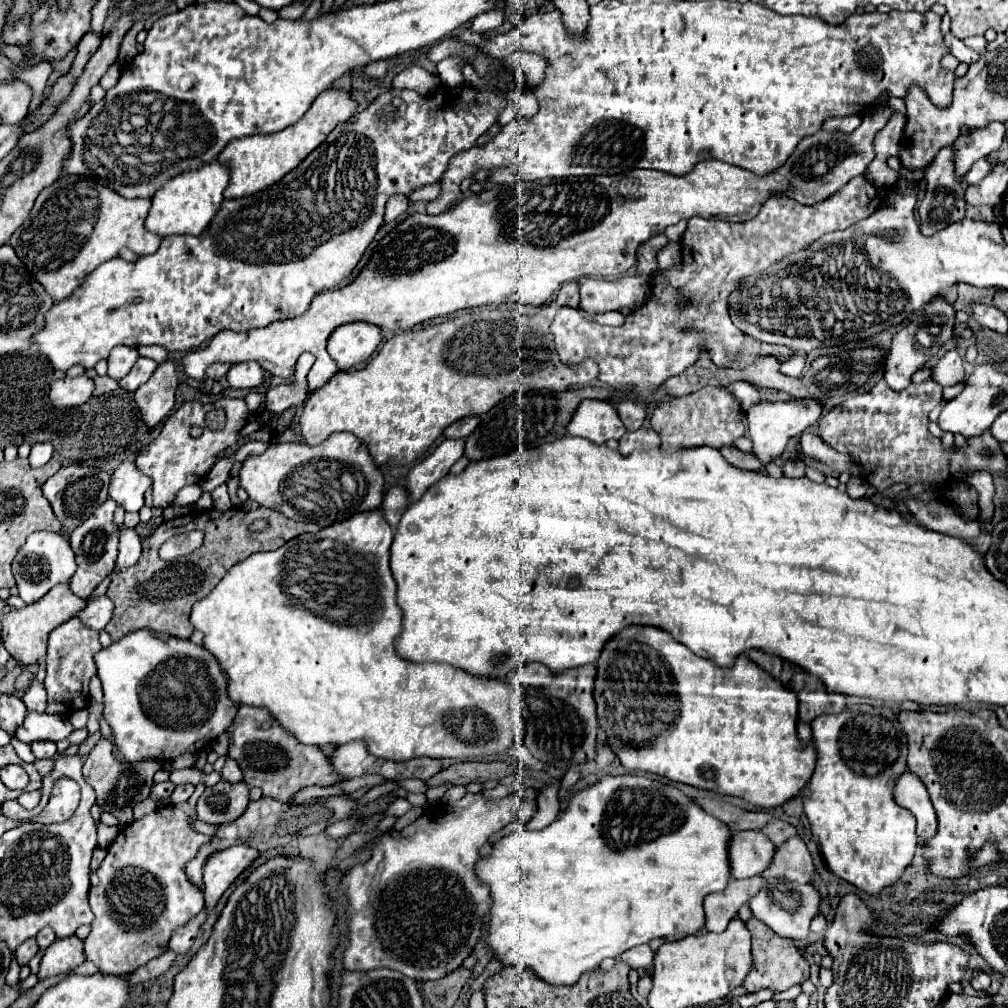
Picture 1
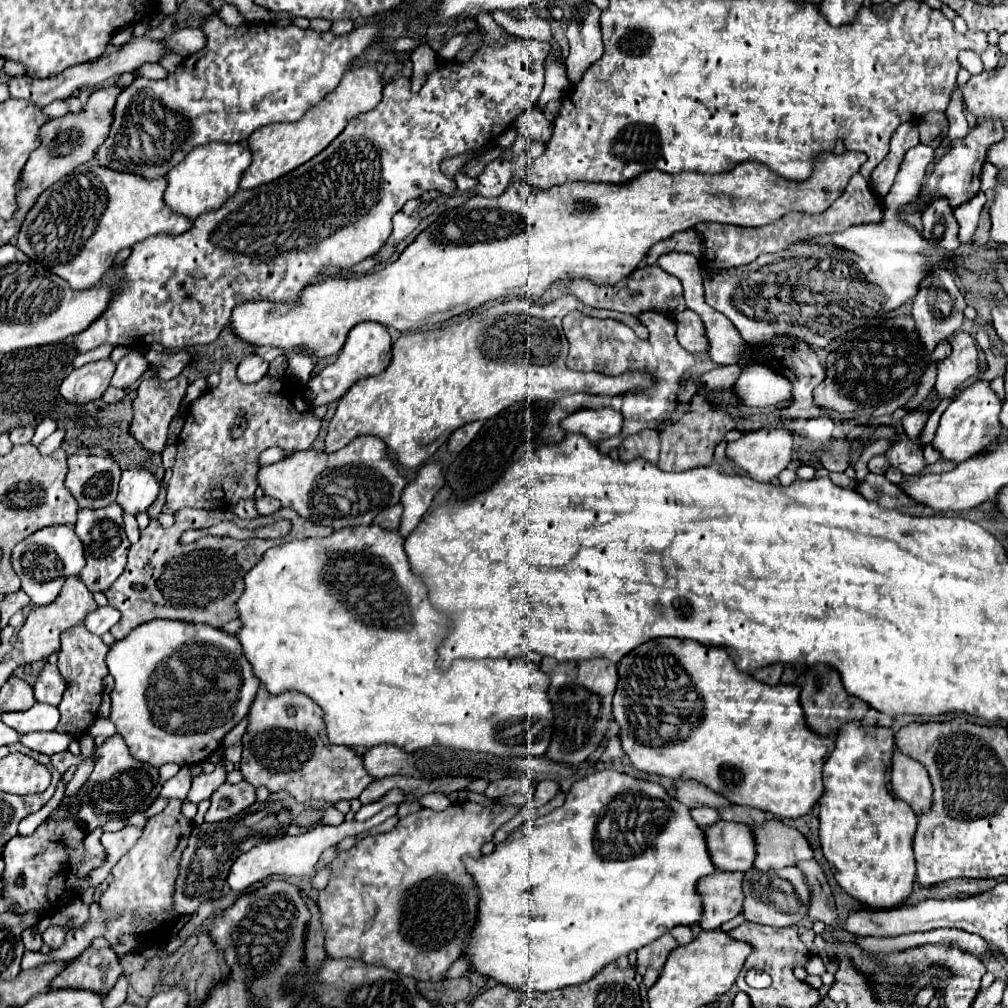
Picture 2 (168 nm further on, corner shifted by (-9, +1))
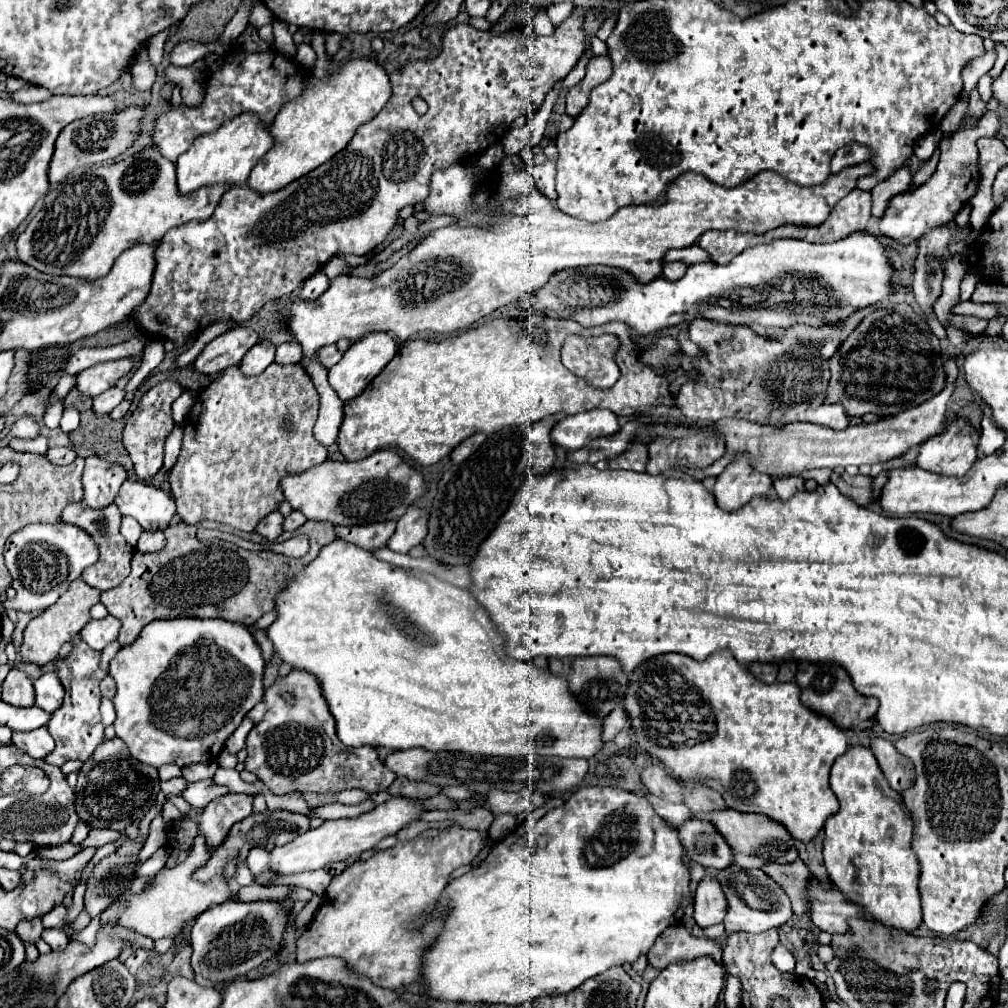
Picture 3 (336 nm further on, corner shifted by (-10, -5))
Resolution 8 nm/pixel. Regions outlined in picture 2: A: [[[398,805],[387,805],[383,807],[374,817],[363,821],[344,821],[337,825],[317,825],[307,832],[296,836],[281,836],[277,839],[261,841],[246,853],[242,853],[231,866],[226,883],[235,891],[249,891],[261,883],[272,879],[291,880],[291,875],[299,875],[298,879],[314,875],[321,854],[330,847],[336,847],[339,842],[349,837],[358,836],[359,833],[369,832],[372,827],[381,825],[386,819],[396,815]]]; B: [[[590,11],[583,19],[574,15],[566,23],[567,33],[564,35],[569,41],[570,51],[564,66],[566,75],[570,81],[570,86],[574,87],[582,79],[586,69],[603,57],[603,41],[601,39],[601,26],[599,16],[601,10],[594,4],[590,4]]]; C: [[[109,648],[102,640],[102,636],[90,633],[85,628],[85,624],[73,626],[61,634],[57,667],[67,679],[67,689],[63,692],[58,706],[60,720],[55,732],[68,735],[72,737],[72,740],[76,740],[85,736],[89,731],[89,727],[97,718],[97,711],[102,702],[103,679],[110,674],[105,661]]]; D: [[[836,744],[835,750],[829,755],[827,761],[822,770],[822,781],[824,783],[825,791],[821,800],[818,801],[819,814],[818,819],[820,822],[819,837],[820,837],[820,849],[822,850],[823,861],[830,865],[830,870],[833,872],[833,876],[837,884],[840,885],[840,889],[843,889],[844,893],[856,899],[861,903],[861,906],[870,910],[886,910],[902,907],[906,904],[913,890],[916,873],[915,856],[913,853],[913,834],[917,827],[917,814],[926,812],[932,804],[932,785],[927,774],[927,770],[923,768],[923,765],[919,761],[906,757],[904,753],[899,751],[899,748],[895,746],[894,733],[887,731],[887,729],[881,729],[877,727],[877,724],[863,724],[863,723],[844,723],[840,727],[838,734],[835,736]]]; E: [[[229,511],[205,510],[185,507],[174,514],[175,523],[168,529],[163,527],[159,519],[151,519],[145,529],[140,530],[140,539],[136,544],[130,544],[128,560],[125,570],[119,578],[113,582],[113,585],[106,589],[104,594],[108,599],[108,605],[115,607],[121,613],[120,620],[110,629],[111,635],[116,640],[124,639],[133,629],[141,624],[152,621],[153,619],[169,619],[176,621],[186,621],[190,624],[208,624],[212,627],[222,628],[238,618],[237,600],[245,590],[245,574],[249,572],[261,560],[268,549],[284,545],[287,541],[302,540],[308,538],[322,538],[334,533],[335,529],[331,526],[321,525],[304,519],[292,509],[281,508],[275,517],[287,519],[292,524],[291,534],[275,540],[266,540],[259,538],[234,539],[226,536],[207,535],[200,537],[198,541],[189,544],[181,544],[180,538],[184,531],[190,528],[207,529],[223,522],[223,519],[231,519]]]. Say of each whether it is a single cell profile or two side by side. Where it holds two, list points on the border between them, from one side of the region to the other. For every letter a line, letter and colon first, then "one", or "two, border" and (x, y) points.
A: one
B: one
C: one
D: two, border (895, 747), (890, 758), (890, 791), (903, 800), (916, 814)
E: one

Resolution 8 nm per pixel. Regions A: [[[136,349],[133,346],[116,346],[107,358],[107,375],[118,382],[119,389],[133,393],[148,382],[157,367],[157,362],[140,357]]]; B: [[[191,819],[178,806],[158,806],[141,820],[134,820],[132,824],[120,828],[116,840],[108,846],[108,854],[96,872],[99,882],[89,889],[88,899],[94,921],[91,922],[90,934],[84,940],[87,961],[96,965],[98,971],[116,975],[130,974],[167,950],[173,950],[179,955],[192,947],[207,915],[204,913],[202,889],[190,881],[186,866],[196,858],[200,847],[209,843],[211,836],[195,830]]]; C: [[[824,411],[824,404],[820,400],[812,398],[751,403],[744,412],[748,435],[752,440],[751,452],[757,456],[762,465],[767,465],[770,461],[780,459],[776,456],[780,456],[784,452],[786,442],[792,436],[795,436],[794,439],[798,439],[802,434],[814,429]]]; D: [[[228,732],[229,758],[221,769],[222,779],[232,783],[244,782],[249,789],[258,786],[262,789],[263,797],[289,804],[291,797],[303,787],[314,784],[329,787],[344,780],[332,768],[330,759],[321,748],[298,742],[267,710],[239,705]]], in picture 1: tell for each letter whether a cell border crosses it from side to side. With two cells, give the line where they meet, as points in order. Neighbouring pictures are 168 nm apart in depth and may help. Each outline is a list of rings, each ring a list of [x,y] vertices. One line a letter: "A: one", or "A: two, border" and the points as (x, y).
A: two, border (139, 356), (129, 371), (116, 380)
B: two, border (203, 911), (201, 910), (185, 925), (178, 927), (171, 934), (168, 942), (169, 949)
C: one
D: two, border (229, 757), (237, 764), (244, 781)

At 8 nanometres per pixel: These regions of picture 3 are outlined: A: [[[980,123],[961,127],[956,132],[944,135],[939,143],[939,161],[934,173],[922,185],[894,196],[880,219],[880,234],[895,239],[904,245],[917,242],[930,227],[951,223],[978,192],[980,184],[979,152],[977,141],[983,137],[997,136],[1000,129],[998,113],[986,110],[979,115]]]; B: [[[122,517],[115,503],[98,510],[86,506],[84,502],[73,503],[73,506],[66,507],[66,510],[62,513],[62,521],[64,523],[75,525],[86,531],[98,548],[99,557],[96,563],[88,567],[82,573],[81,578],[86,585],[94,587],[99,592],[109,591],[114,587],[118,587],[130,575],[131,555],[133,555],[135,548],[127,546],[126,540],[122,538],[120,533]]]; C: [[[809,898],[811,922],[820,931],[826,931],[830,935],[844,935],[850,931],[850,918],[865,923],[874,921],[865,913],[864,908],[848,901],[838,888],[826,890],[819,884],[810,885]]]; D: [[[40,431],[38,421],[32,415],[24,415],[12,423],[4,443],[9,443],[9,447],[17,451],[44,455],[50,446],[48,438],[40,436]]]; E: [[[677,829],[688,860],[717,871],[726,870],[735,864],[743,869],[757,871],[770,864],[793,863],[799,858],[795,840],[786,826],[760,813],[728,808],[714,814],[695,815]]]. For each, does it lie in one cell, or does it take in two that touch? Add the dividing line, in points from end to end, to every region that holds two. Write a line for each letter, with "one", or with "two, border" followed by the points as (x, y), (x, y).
A: one
B: one
C: one
D: two, border (40, 436), (30, 440), (14, 438), (9, 443)
E: two, border (694, 817), (709, 820), (721, 832), (725, 841), (733, 850), (735, 863)

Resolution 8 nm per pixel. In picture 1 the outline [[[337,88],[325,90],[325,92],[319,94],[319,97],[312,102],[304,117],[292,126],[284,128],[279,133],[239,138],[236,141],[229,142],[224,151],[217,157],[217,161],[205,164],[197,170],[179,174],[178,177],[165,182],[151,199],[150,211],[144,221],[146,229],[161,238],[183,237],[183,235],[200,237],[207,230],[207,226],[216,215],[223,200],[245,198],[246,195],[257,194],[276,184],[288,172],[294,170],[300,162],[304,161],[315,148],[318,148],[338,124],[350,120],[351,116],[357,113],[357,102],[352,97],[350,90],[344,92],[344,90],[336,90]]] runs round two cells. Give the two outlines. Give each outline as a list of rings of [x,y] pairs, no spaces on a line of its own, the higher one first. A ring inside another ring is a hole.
[[[337,88],[319,94],[299,122],[279,133],[239,138],[229,142],[217,157],[218,163],[223,164],[229,172],[228,184],[223,192],[224,199],[245,198],[246,195],[257,194],[276,184],[318,148],[338,124],[350,120],[357,113],[357,102],[350,90],[344,92],[336,90]]]
[[[218,161],[205,164],[165,182],[151,199],[151,207],[144,226],[158,237],[200,237],[207,230],[224,199],[223,192],[229,180],[229,172]]]

